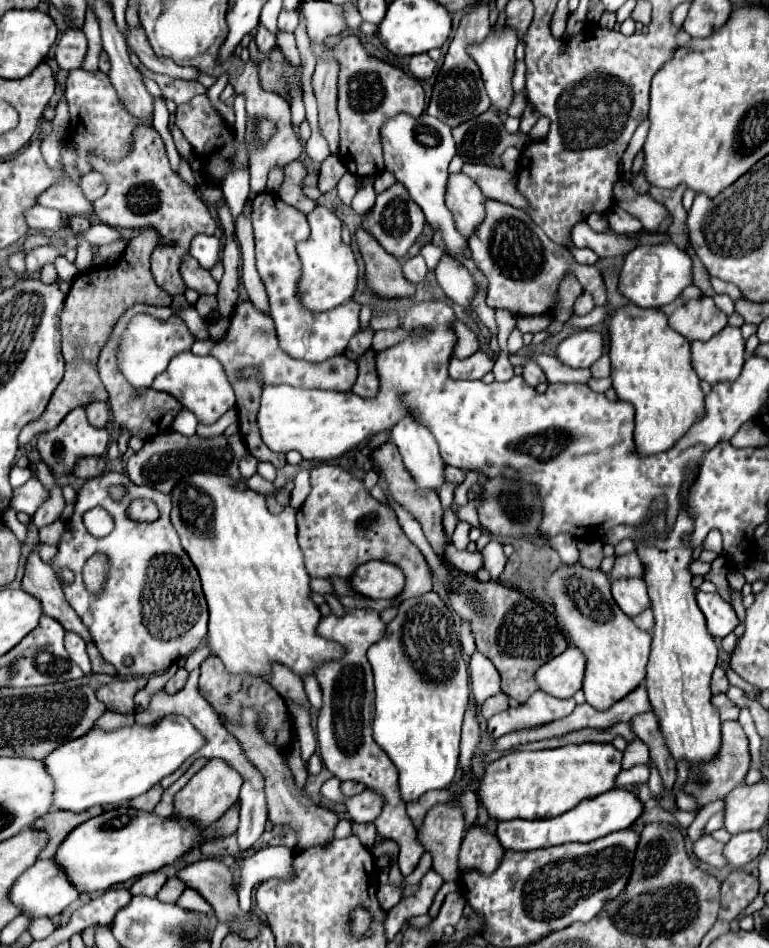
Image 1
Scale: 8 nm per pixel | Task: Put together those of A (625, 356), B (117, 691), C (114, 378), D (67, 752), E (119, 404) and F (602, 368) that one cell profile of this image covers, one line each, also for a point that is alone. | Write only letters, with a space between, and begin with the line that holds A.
A
B
C E
D
F

